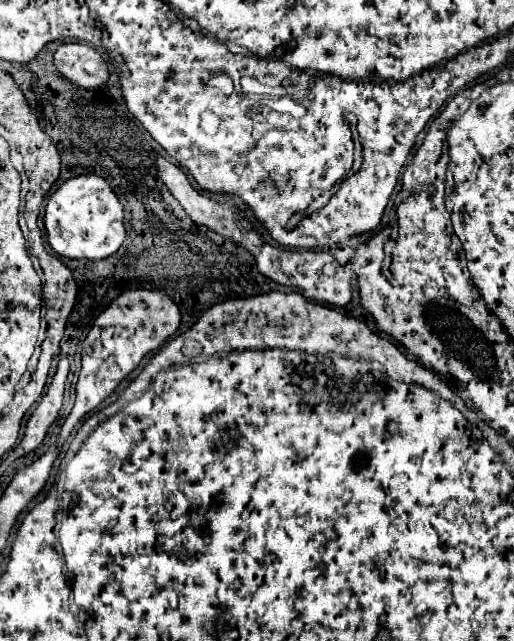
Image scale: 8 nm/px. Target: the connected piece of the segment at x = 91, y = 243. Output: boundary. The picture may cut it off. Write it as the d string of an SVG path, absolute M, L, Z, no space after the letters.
M80 175L64 181L50 197L44 213L46 237L54 253L66 259L106 259L118 251L124 241L124 209L98 175Z

